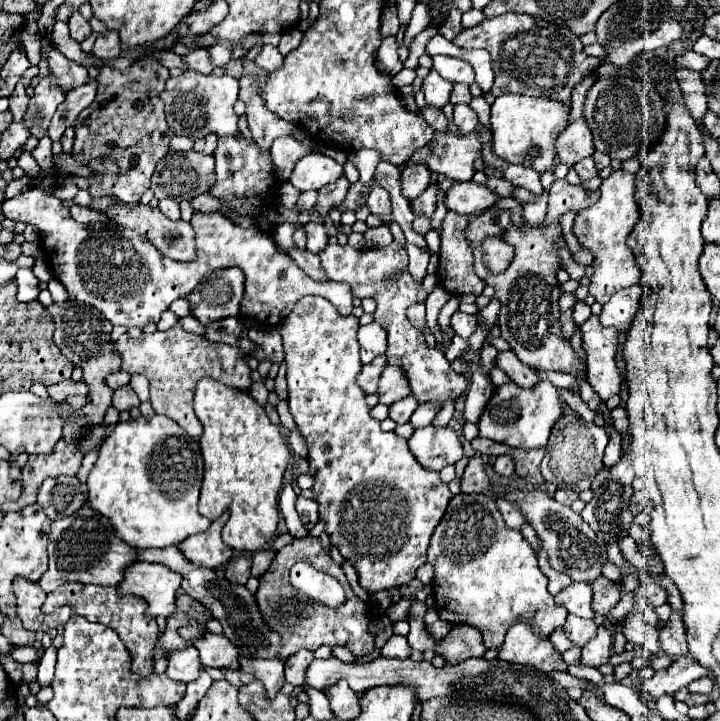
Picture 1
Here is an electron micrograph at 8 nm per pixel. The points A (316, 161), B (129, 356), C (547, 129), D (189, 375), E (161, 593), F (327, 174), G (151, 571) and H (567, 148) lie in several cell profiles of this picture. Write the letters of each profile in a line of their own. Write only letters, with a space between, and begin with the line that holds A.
A F
B D
C
E G
H

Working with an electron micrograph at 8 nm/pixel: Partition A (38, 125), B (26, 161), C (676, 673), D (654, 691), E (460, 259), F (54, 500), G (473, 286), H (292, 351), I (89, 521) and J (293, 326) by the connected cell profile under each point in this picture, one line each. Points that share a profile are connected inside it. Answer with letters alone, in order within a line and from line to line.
A
B
C D
E G
F
H J
I

